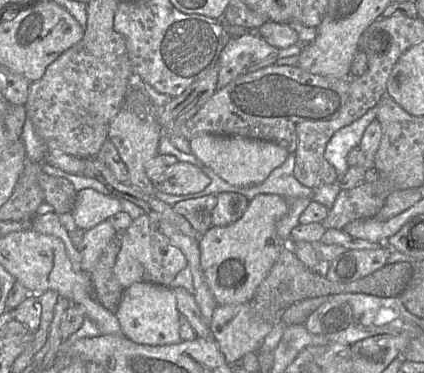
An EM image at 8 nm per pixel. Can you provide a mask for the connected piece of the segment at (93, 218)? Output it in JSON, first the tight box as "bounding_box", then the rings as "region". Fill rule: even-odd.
{"bounding_box":[71,188,120,231],"region":[[[87,188],[77,192],[71,213],[77,228],[86,231],[120,211],[118,198]]]}

